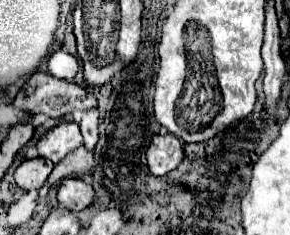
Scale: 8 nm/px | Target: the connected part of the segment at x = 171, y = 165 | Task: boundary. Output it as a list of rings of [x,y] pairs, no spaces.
[[[153,135],[151,145],[147,149],[147,167],[153,175],[167,175],[183,161],[183,145],[177,137]]]

